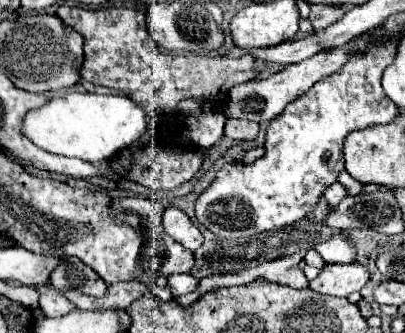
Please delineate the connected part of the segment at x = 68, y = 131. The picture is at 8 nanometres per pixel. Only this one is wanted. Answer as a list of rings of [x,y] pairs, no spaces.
[[[66,92],[46,102],[46,106],[28,110],[22,120],[22,134],[50,154],[98,164],[132,146],[146,132],[146,126],[146,110],[126,96]]]

